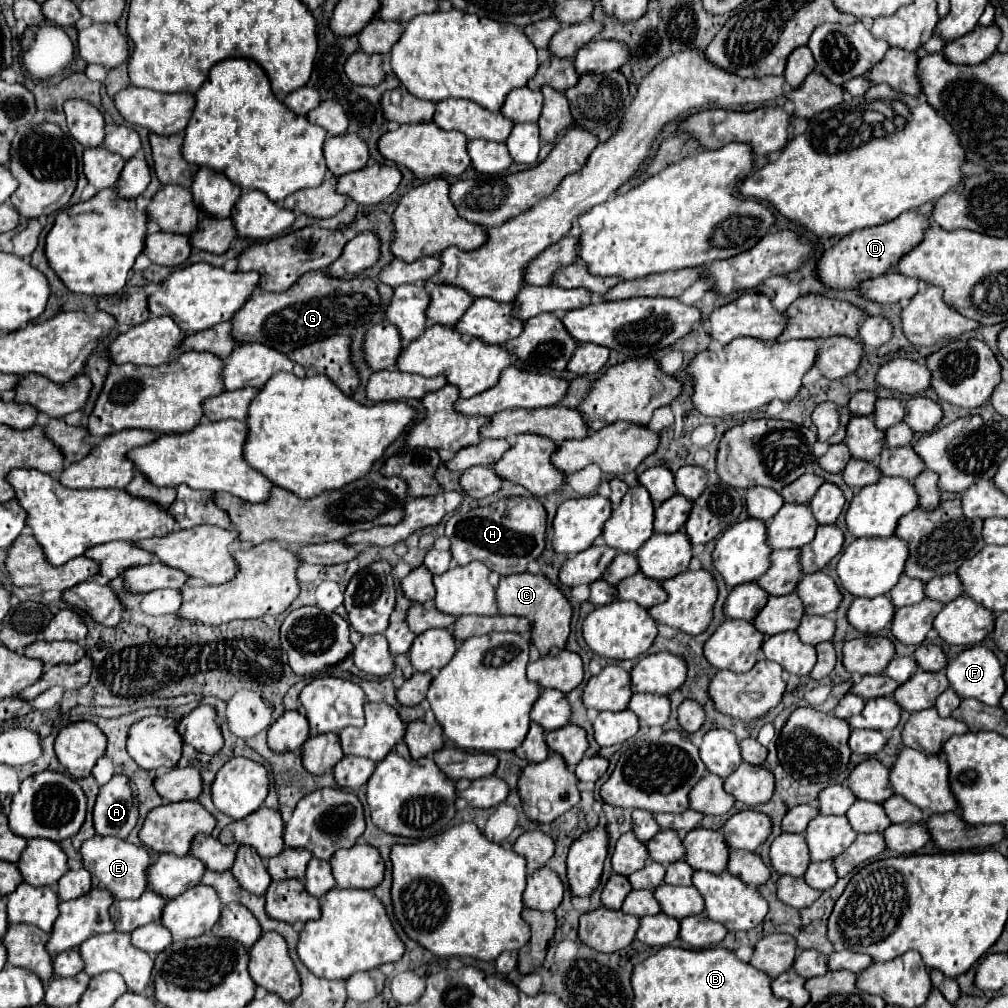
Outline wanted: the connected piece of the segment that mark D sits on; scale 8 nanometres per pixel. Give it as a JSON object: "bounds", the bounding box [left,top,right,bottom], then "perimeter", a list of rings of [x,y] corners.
{"bounds":[815,212,927,290],"perimeter":[[[905,212],[903,216],[891,220],[891,224],[881,224],[879,228],[863,228],[859,232],[853,232],[851,236],[841,238],[827,250],[823,250],[819,262],[815,264],[817,278],[827,288],[839,288],[839,290],[853,290],[859,286],[859,282],[875,278],[885,274],[901,256],[903,252],[909,252],[923,240],[923,230],[927,228],[927,218],[919,212]]]}

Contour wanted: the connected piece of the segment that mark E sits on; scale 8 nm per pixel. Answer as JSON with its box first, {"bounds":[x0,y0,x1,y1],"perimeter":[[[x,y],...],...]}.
{"bounds":[81,836,151,900],"perimeter":[[[93,836],[81,846],[83,866],[93,876],[93,888],[111,892],[117,900],[139,898],[147,890],[147,868],[151,866],[151,856],[145,846],[135,846],[121,838]]]}

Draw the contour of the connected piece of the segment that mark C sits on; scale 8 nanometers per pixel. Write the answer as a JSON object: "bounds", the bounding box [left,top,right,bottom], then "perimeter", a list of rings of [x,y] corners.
{"bounds":[497,574,573,656],"perimeter":[[[511,574],[503,576],[497,586],[497,606],[501,614],[513,614],[513,616],[525,616],[531,622],[531,642],[539,648],[541,656],[549,654],[551,644],[557,648],[565,648],[569,632],[571,632],[571,618],[573,608],[565,594],[553,586],[545,574]]]}

